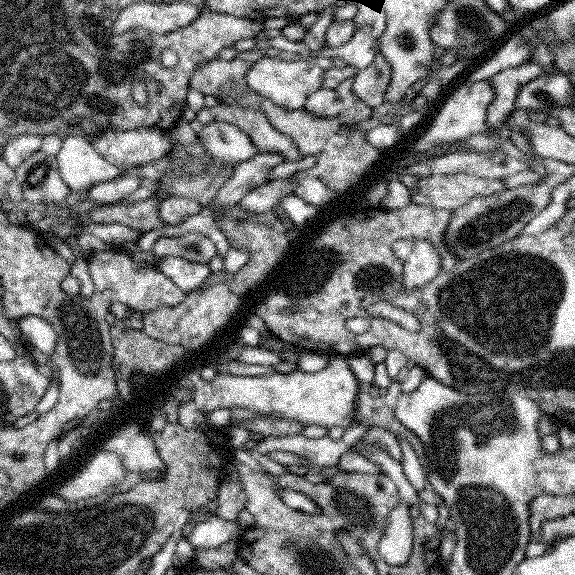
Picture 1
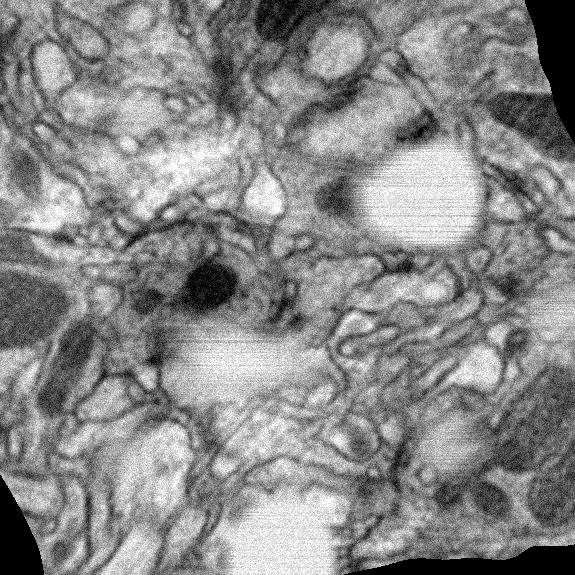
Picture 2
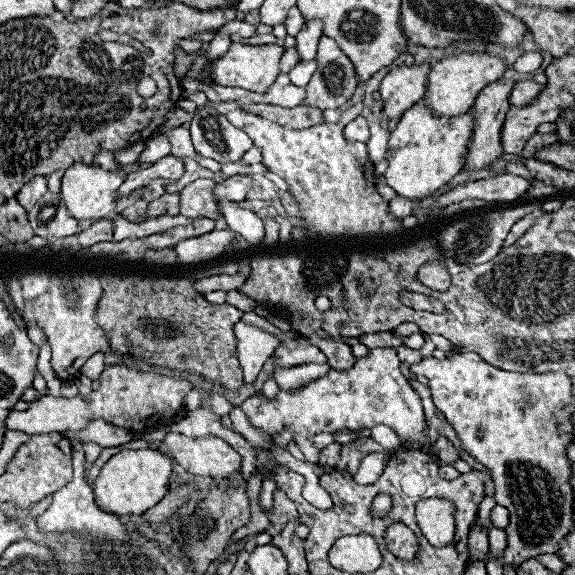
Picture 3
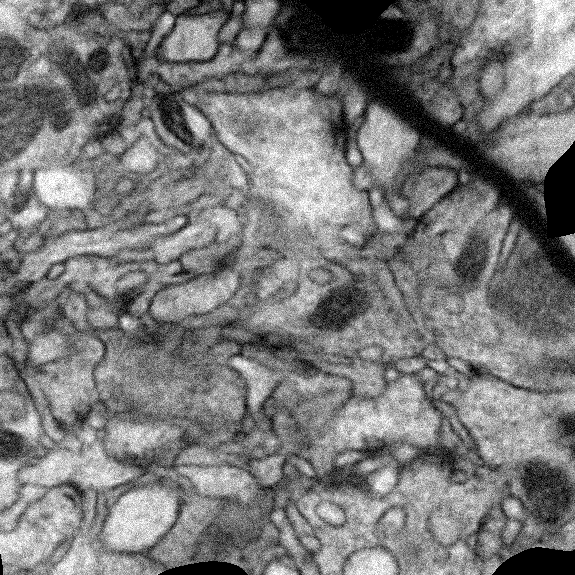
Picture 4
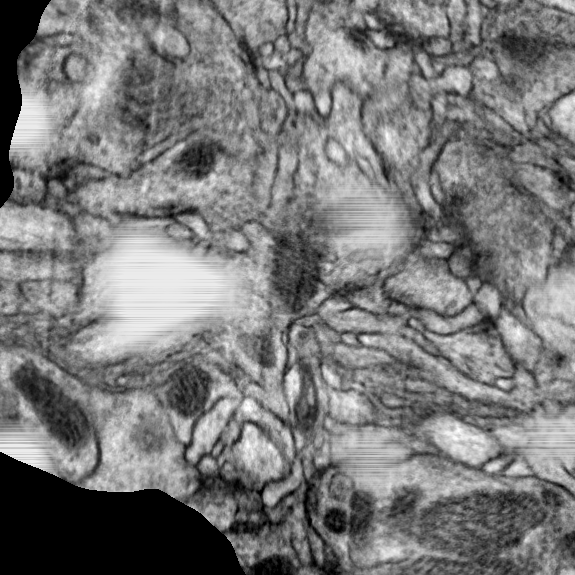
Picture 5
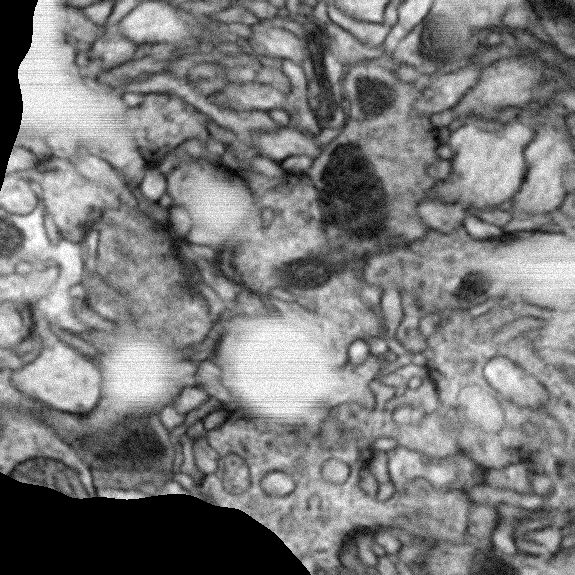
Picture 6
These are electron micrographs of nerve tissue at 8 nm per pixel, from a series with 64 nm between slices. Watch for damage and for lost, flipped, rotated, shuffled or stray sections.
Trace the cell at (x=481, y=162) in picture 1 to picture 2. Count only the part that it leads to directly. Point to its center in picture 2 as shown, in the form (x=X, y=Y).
(x=92, y=435)

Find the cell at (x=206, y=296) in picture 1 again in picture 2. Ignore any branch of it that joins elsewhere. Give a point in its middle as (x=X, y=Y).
(x=320, y=284)

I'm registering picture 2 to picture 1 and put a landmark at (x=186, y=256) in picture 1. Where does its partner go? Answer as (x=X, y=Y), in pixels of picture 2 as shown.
(x=363, y=337)

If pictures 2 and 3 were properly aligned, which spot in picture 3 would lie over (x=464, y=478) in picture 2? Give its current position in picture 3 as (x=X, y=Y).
(x=113, y=78)

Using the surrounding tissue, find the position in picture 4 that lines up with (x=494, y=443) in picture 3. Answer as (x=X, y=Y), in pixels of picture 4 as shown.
(x=508, y=447)

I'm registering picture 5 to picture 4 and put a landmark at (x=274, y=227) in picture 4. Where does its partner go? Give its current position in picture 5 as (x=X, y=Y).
(x=299, y=287)

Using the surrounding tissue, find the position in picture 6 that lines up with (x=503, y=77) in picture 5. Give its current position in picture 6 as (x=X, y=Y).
(x=153, y=412)

